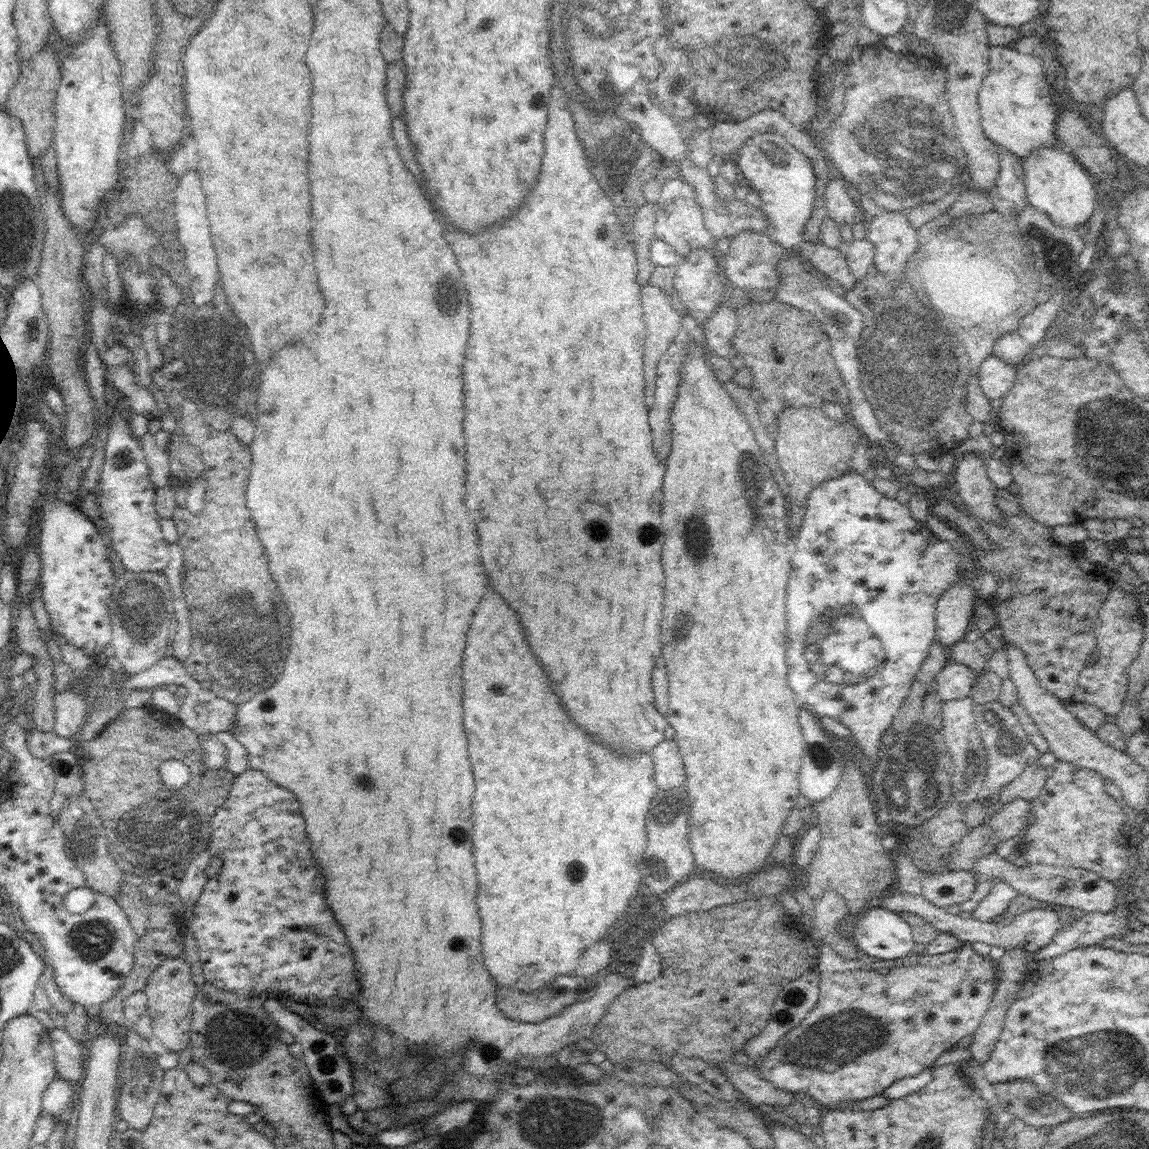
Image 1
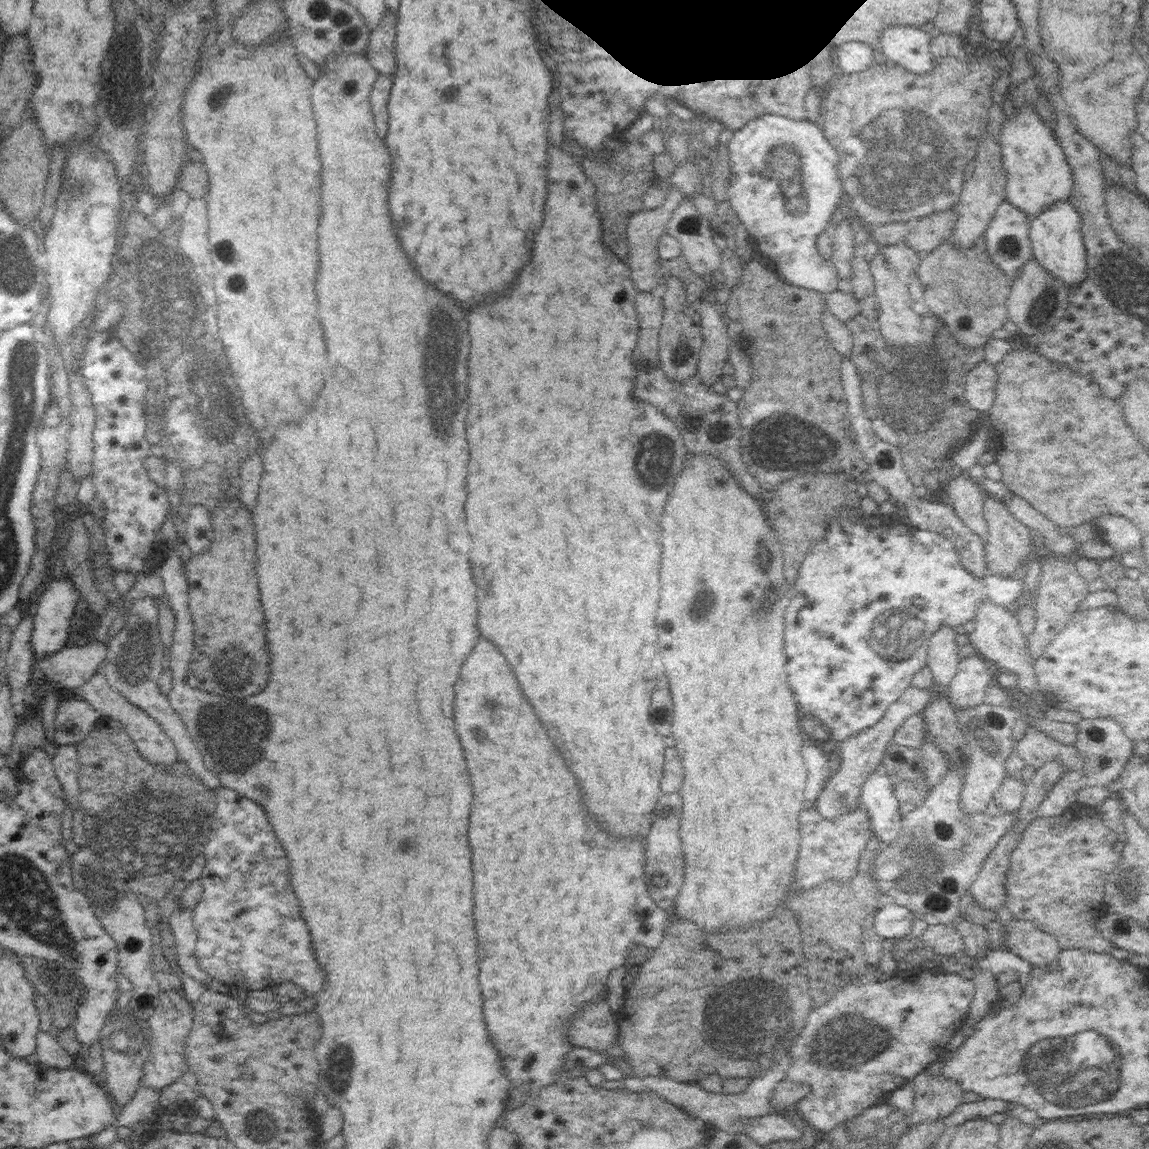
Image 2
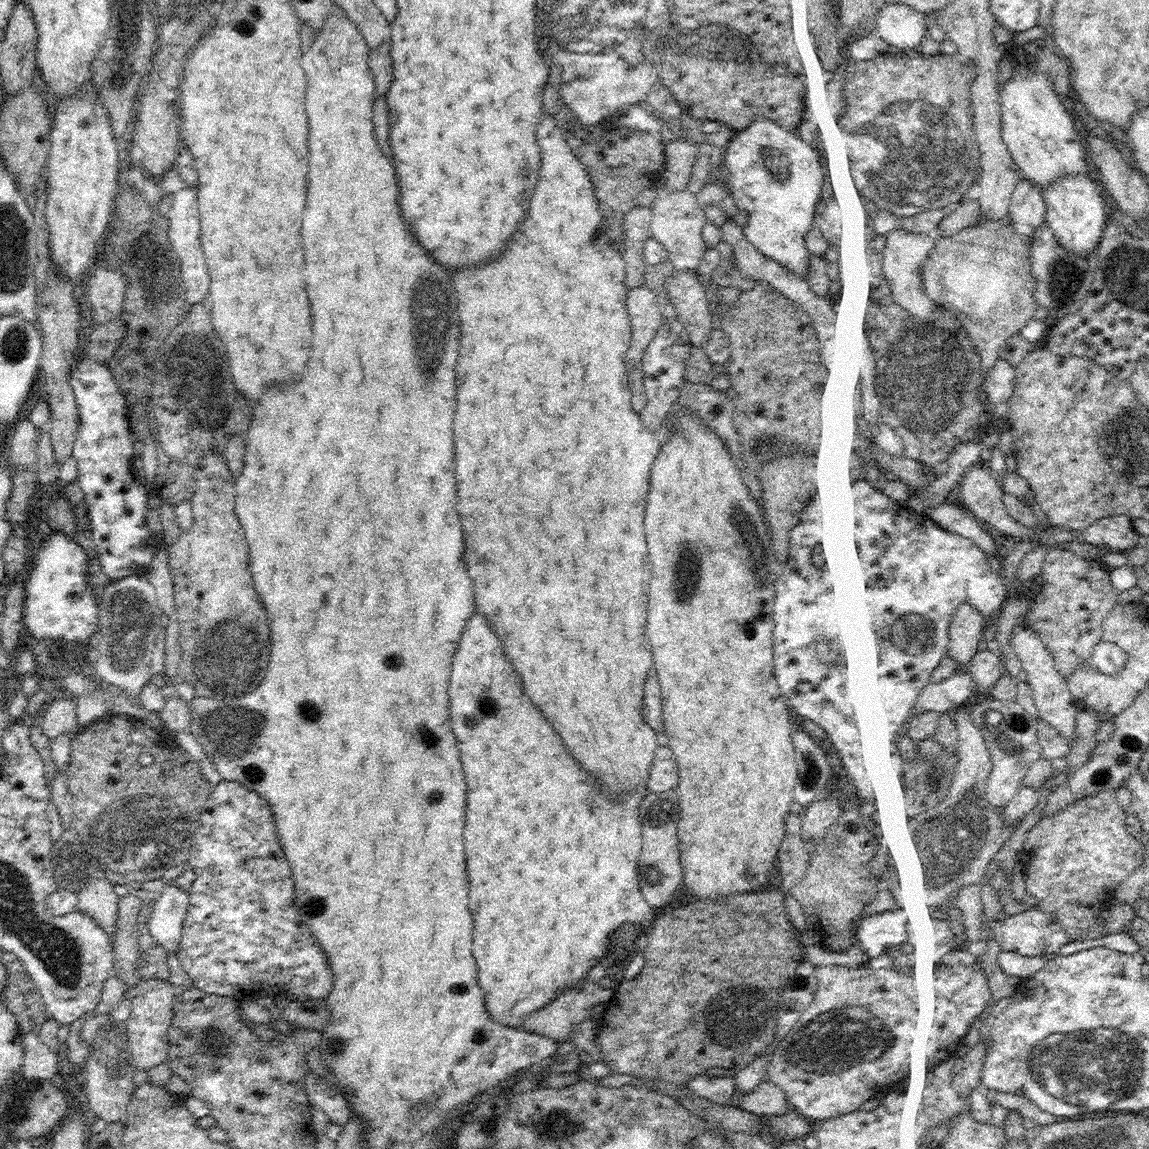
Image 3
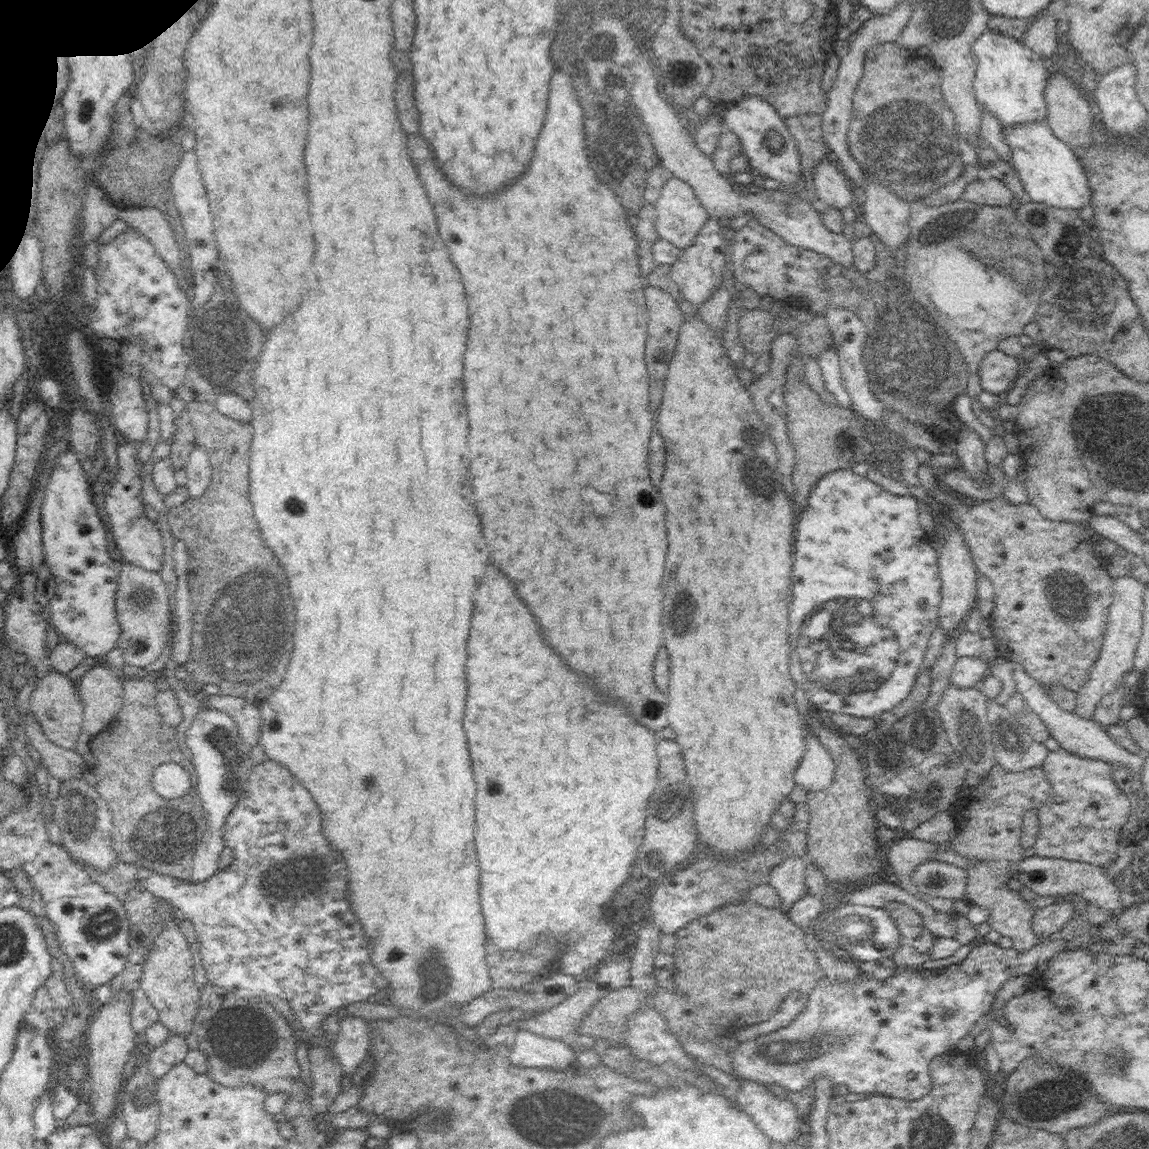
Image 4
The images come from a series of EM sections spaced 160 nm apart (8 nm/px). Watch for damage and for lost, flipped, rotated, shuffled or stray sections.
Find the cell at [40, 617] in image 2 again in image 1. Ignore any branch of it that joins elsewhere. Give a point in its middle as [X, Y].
[77, 579]

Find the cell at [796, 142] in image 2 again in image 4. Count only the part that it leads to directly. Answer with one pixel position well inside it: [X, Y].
[763, 136]

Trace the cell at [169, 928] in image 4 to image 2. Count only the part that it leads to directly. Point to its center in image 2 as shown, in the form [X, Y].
[171, 1024]

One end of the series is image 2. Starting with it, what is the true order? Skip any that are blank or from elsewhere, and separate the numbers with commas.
2, 3, 1, 4

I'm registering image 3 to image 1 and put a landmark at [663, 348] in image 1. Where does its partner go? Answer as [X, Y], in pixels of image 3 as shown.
[651, 349]

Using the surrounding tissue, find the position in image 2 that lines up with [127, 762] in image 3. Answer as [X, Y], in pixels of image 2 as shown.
[139, 761]

